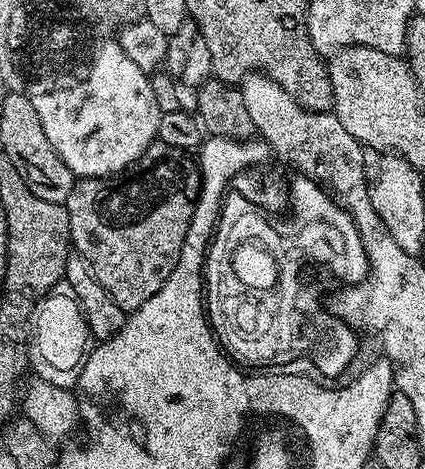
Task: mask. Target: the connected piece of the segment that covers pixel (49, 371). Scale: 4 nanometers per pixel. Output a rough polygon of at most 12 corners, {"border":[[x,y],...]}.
{"border":[[78,301],[35,305],[29,365],[38,380],[79,384],[93,338]]}

